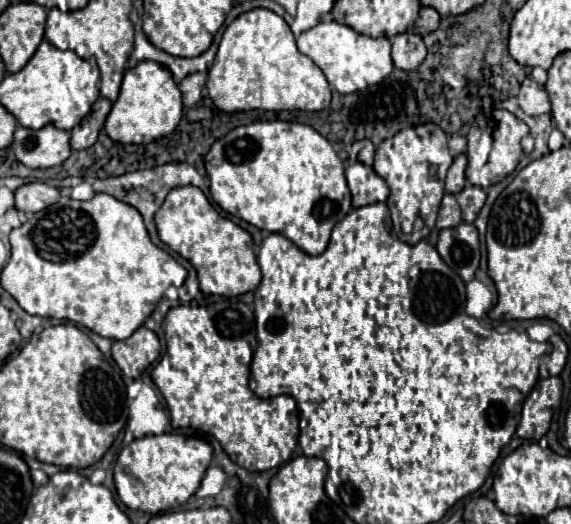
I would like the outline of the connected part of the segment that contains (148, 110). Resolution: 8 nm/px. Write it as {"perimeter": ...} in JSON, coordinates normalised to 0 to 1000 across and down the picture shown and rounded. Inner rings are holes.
{"perimeter":[[[257,115],[219,137],[208,187],[184,229],[184,252],[194,267],[212,275],[261,275],[299,256],[299,248],[313,237],[317,218],[317,176],[303,153],[303,141],[285,122]]]}

